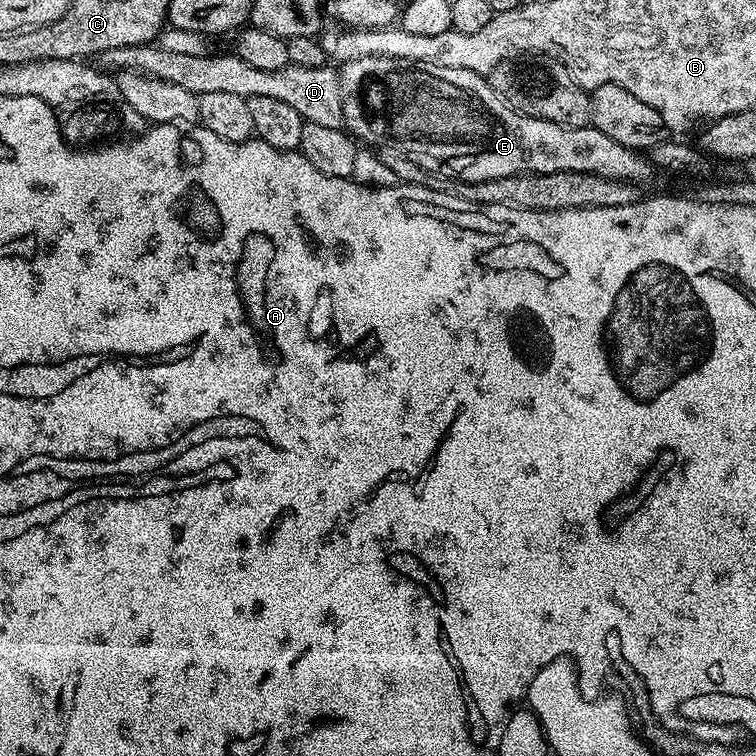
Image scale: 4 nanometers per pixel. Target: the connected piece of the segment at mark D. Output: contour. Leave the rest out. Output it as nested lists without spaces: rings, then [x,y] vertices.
[[[155,43],[118,46],[114,50],[106,50],[100,53],[98,64],[104,70],[116,68],[120,72],[137,72],[143,76],[174,82],[174,86],[182,86],[182,90],[190,90],[196,97],[219,90],[245,98],[279,98],[281,102],[286,102],[286,106],[298,110],[300,117],[309,124],[338,128],[344,123],[340,73],[332,66],[311,68],[288,63],[278,70],[258,70],[235,54],[174,54],[173,51],[158,48]]]

